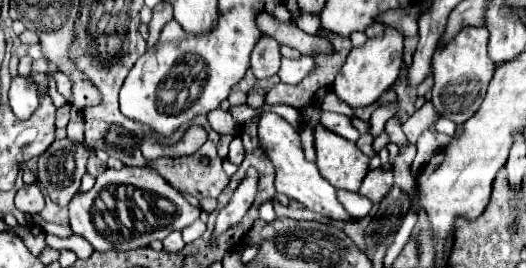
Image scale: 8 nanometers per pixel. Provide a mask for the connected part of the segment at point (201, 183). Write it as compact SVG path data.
M204 116L198 118L198 124L202 124L202 128L208 132L208 140L204 142L202 150L198 150L196 154L190 154L190 156L180 156L180 158L162 156L162 158L156 158L154 162L150 162L150 166L152 166L154 170L158 170L160 176L166 178L176 190L180 190L180 192L184 192L184 194L188 194L188 196L194 196L194 198L198 198L198 200L202 200L202 198L218 198L230 178L224 174L222 168L198 164L198 158L200 158L200 156L208 156L210 162L216 162L216 158L218 158L216 146L218 146L218 138L220 138L220 136L210 128L210 124L208 124L208 120L206 120Z

